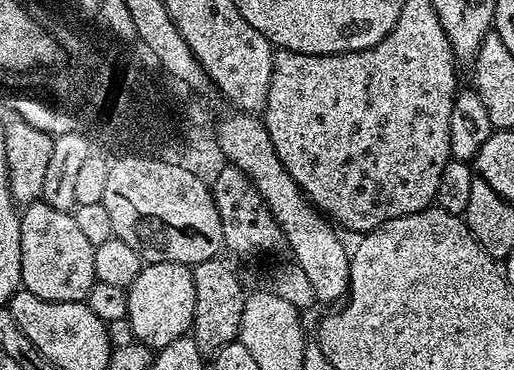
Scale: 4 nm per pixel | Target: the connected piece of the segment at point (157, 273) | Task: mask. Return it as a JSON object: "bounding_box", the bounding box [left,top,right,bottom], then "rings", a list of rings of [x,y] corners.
{"bounding_box":[127,263,195,349],"rings":[[[145,263],[139,277],[128,287],[127,318],[131,321],[134,340],[154,349],[171,345],[171,341],[186,338],[193,330],[195,317],[195,281],[193,269],[185,263]]]}

